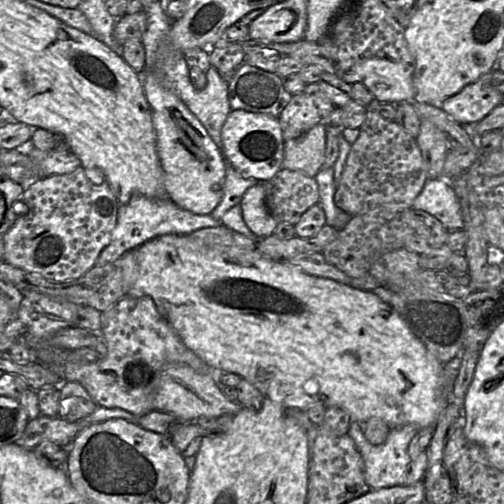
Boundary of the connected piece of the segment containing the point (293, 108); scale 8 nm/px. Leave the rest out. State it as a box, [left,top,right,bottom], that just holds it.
[279,93,320,141]

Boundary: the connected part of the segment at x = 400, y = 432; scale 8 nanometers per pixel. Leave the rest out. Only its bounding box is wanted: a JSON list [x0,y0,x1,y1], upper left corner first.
[348,422,419,489]

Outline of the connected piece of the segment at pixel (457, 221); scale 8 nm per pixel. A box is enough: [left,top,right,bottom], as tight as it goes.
[411,178,464,230]

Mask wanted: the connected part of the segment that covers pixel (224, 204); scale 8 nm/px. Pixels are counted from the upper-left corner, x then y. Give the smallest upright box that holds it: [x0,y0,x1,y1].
[212,157,258,221]

